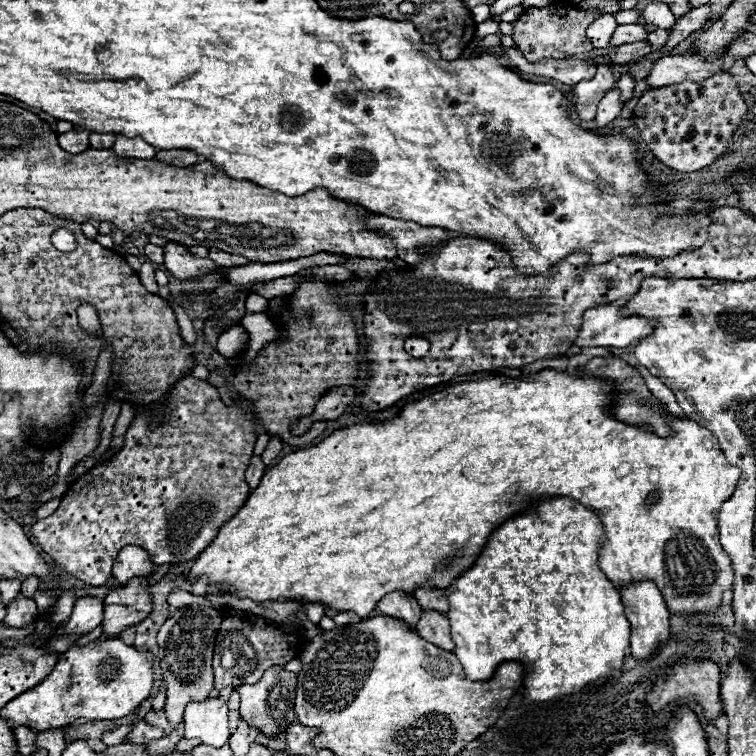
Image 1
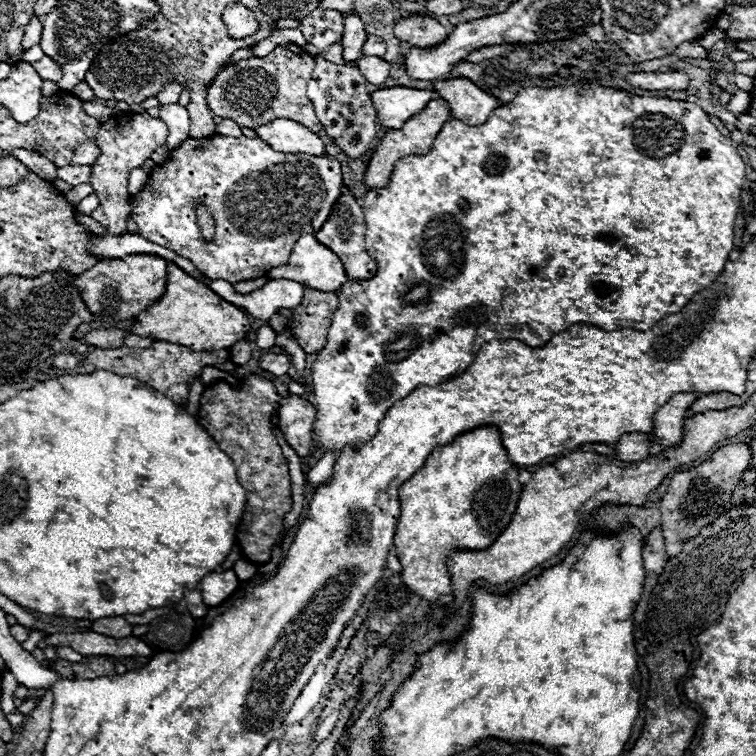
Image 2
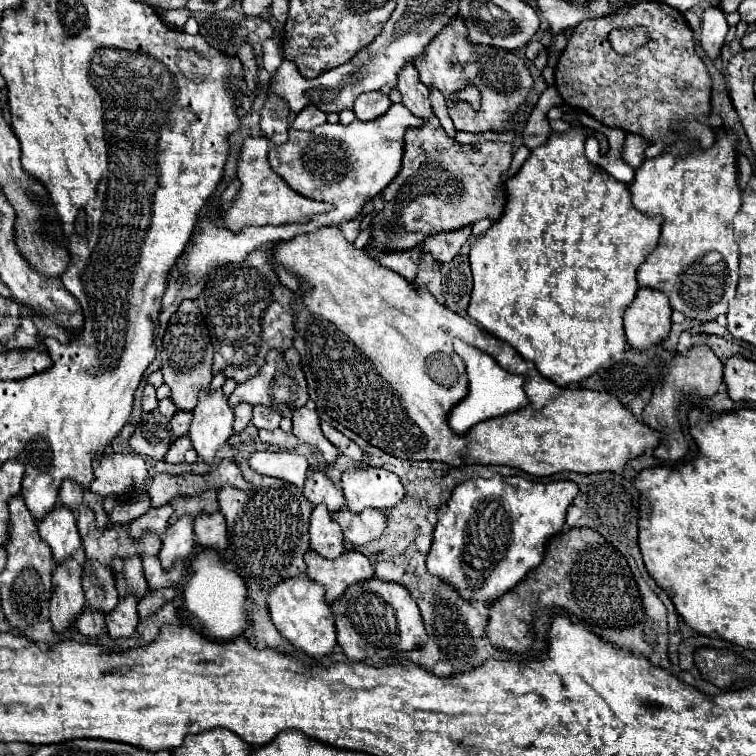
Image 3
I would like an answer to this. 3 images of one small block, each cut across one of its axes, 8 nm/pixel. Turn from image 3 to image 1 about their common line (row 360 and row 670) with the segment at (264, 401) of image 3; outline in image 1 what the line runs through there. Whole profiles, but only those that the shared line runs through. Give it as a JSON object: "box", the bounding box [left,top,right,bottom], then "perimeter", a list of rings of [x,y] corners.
{"box":[238,666,298,736],"perimeter":[[[270,666],[256,684],[242,684],[238,688],[238,694],[242,698],[242,702],[240,702],[240,714],[252,726],[258,726],[260,732],[264,732],[268,736],[284,734],[286,724],[290,724],[290,722],[296,720],[296,714],[294,714],[296,678],[298,678],[298,674],[286,672],[282,666]]]}

